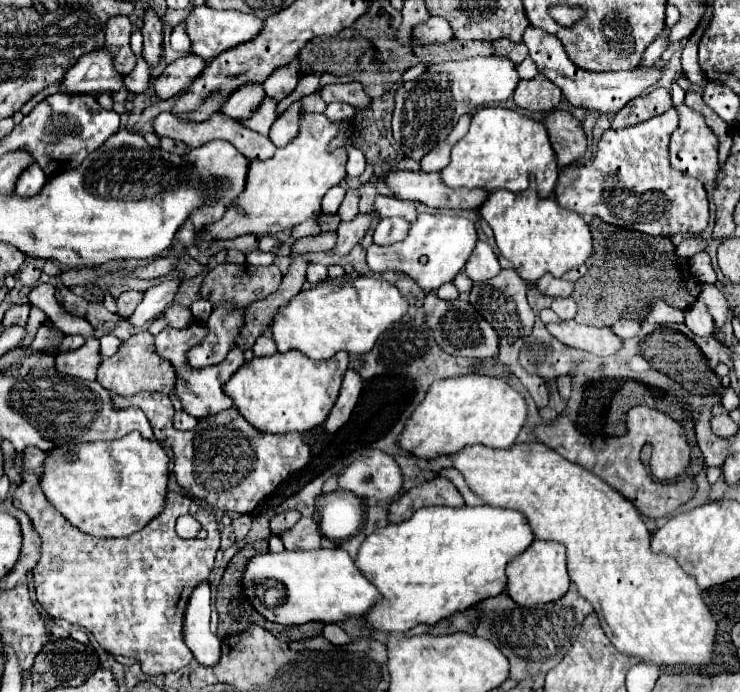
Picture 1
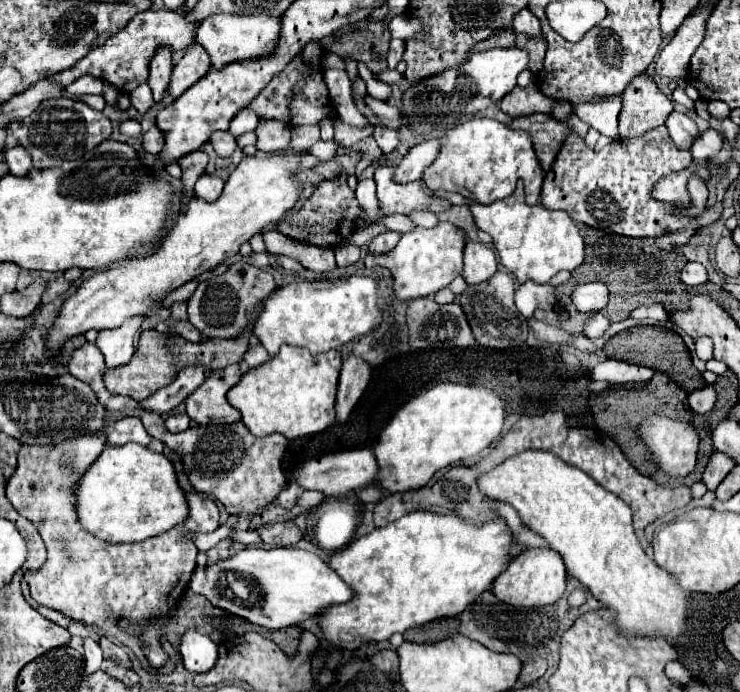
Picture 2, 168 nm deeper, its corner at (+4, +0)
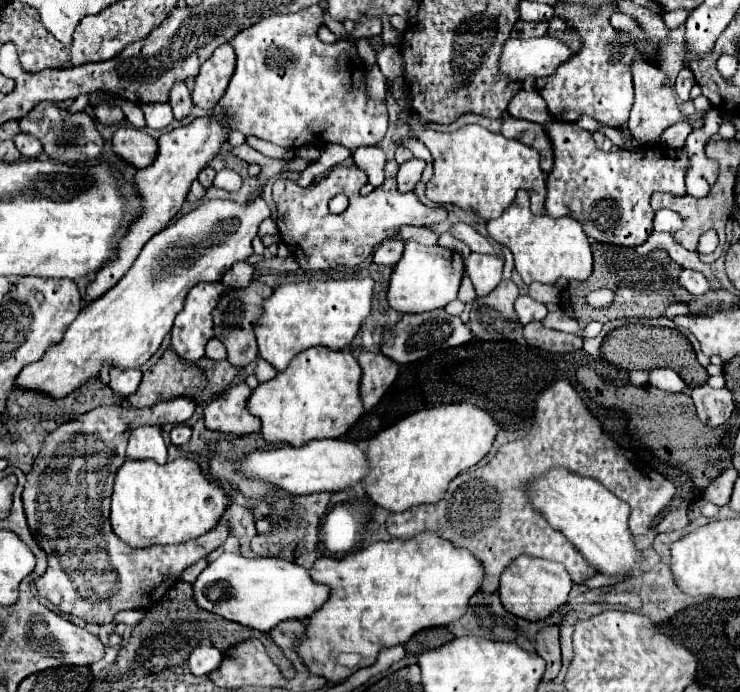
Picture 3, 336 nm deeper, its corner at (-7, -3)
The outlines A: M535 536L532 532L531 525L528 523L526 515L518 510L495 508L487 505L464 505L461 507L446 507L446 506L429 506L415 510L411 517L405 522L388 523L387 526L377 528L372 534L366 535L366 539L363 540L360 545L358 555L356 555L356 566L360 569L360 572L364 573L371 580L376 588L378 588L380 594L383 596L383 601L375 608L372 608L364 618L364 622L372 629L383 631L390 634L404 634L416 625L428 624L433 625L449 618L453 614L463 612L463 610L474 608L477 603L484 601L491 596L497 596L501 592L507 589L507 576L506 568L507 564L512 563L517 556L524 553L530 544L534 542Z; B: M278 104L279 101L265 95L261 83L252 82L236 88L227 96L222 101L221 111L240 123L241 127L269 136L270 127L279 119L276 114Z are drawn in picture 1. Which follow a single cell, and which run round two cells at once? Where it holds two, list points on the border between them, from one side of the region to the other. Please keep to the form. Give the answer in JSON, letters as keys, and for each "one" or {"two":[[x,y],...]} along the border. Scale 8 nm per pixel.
{"A":"one","B":{"two":[[265,95],[247,116],[236,120]]}}

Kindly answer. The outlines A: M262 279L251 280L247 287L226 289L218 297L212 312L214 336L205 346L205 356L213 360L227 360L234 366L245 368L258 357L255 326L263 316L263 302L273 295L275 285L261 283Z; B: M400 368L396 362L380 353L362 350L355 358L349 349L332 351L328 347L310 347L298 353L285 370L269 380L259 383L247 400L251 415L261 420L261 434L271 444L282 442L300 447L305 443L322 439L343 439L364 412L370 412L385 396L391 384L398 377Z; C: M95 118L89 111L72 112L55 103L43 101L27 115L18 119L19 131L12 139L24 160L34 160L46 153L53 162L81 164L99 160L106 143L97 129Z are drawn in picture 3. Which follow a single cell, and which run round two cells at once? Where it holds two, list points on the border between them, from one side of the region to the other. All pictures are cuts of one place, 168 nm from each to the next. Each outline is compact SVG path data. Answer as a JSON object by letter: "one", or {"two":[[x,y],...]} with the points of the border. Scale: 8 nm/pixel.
{"A":{"two":[[213,336],[223,345],[226,351],[226,359]]},"B":{"two":[[356,358],[361,370],[358,395],[364,411]]},"C":{"two":[[20,132],[31,134],[39,141],[44,151]]}}

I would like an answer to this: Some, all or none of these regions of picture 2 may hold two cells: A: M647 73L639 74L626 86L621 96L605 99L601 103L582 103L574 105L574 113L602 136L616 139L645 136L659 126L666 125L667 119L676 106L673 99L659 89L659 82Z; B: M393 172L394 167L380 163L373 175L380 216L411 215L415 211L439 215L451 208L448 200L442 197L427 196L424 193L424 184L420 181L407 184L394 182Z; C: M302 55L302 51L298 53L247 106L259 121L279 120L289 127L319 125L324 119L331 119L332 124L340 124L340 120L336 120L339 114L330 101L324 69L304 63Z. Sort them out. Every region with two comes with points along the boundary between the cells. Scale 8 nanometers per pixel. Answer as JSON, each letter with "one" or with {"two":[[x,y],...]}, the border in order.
{"A":{"two":[[621,96],[621,108],[618,114],[619,138]]},"B":"one","C":"one"}

